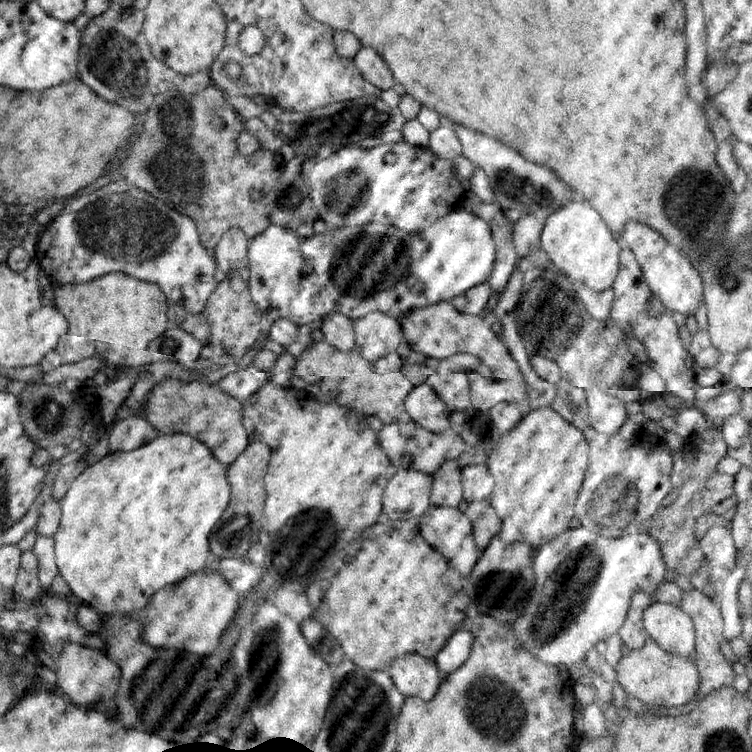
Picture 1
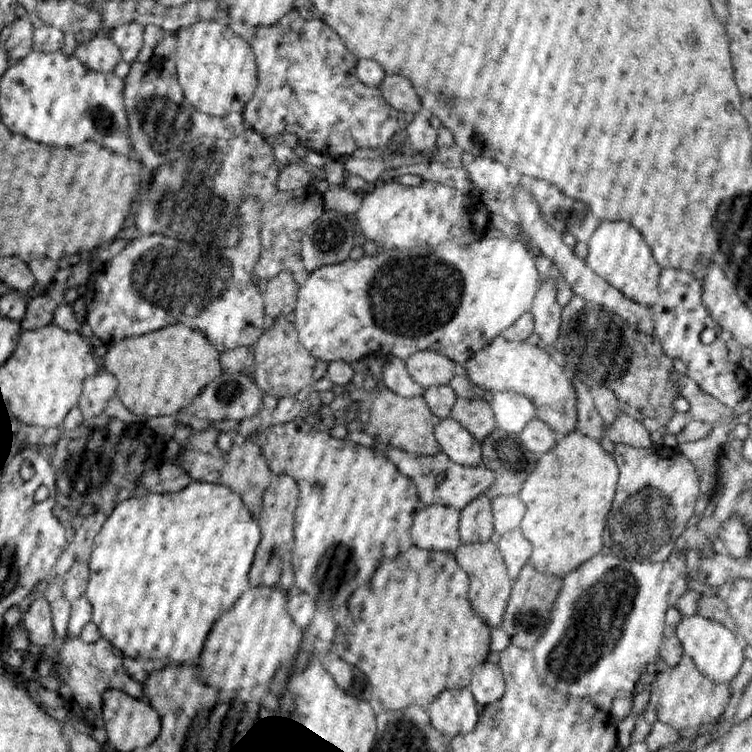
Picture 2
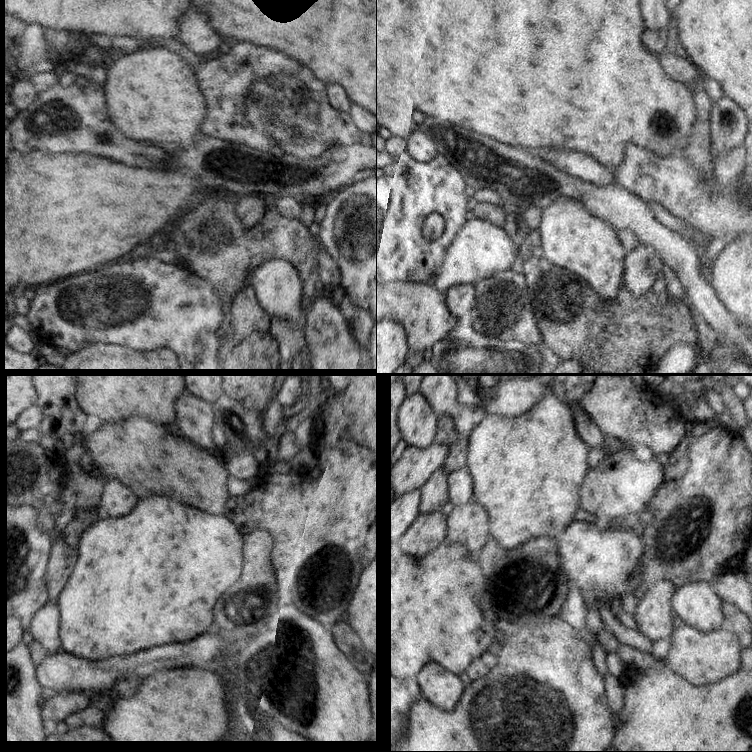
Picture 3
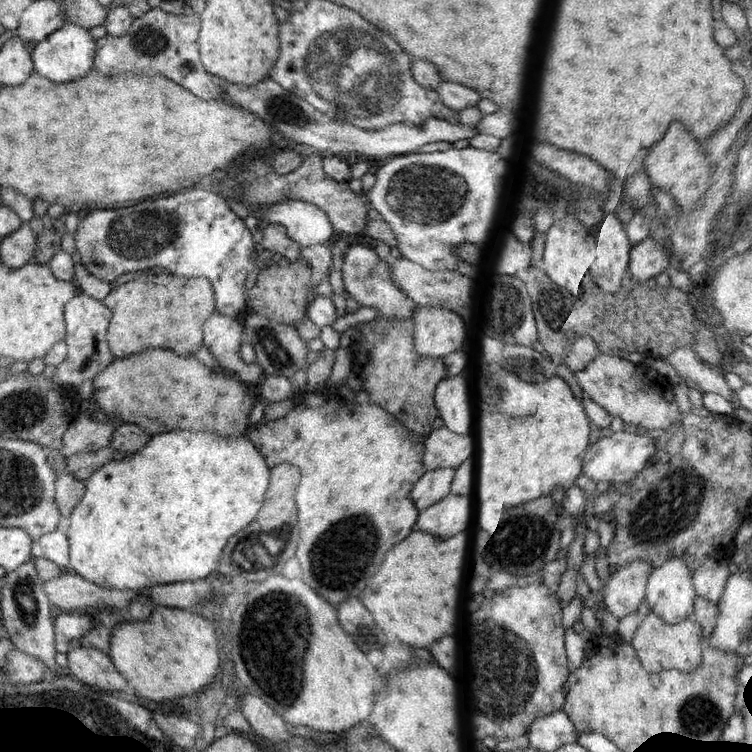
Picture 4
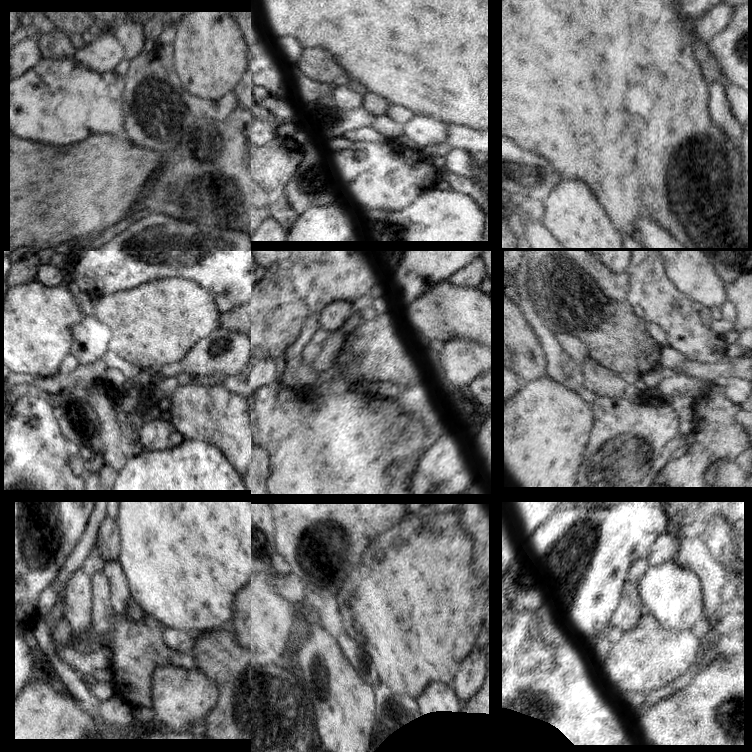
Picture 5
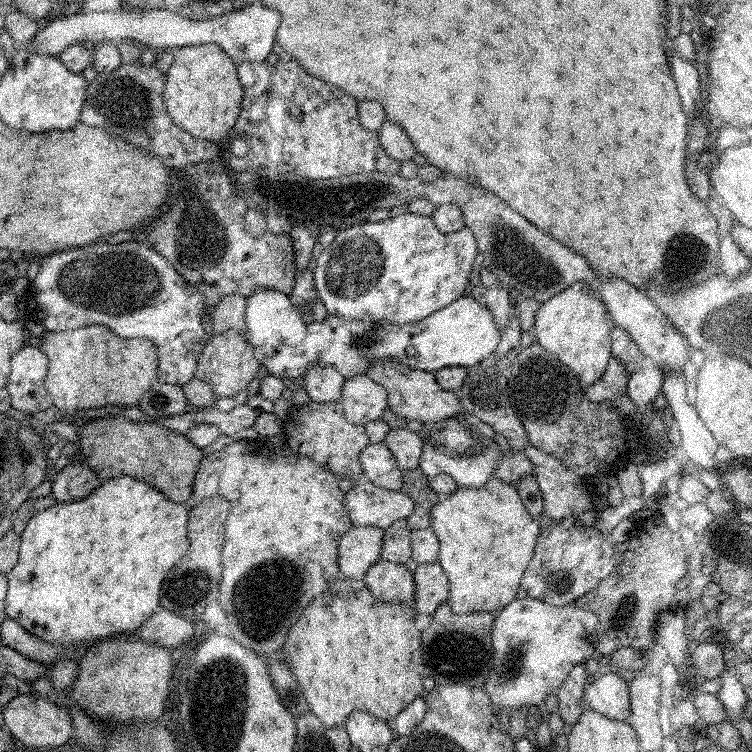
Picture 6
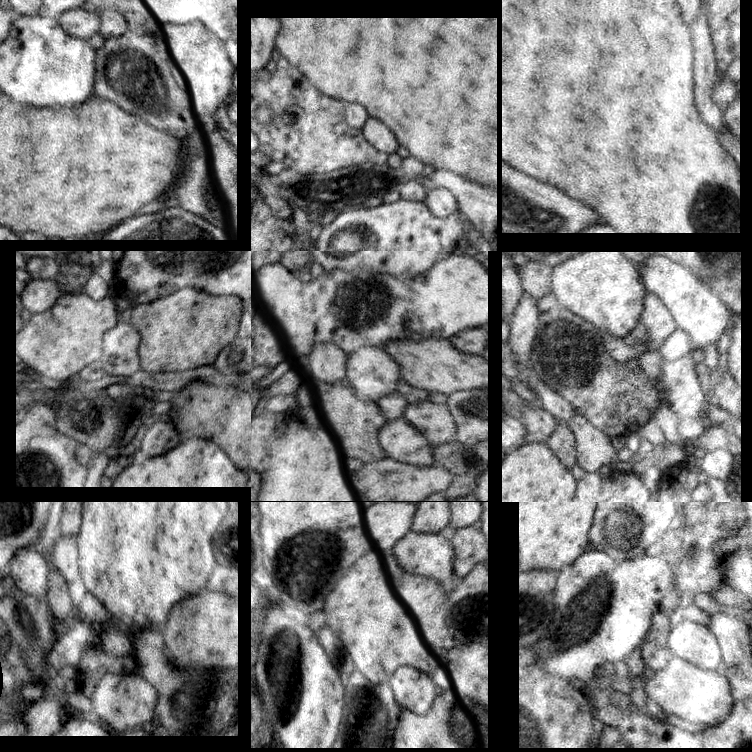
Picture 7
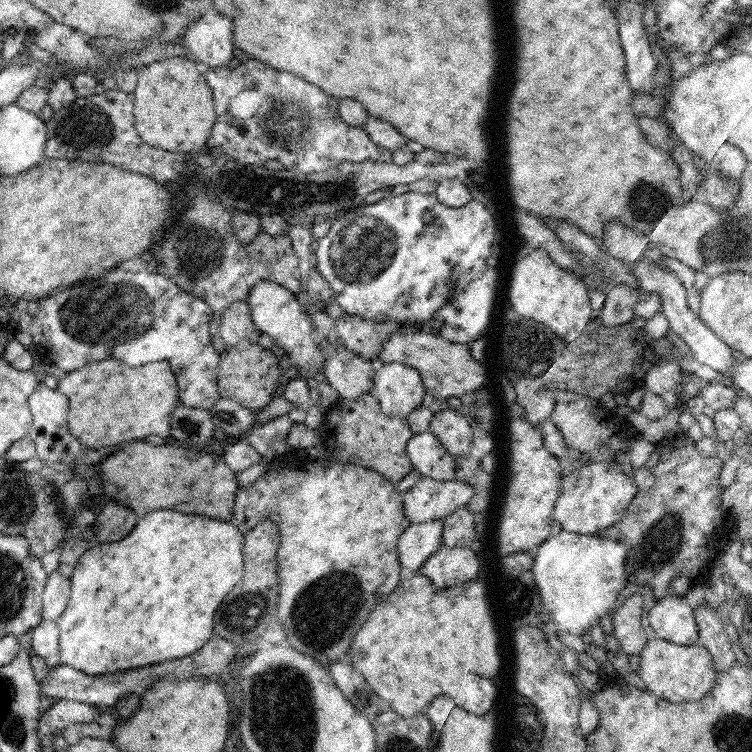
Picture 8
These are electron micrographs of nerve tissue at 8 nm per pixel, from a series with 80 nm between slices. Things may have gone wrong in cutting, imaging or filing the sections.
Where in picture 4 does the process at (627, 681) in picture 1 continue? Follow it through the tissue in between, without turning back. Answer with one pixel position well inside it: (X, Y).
(660, 648)

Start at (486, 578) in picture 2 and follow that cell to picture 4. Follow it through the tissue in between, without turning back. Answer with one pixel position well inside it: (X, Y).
(450, 516)

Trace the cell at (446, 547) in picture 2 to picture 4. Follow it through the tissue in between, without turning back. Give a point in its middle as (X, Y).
(436, 485)

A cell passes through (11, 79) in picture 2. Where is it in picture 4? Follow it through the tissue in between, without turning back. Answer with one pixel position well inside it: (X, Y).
(69, 54)

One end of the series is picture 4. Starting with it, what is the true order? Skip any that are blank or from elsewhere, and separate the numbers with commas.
4, 3, 8, 6, 7, 1, 5, 2

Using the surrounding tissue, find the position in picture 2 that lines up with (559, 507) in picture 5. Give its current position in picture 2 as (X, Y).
(601, 549)

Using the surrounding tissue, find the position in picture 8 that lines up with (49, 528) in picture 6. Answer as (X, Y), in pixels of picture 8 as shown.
(93, 569)

